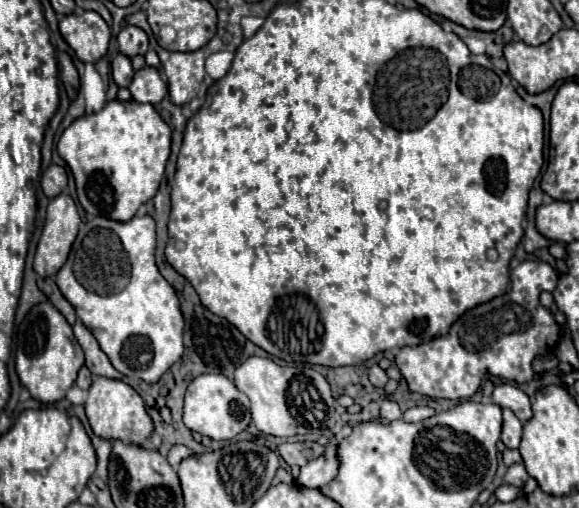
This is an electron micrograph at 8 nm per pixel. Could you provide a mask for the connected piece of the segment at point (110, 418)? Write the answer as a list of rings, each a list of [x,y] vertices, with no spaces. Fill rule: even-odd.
[[[94,377],[92,387],[90,387],[90,395],[88,395],[84,407],[86,407],[88,421],[92,425],[92,431],[98,437],[108,439],[108,441],[122,439],[124,443],[136,443],[136,445],[142,445],[142,447],[148,445],[148,437],[154,431],[154,423],[144,409],[142,397],[122,379]]]

